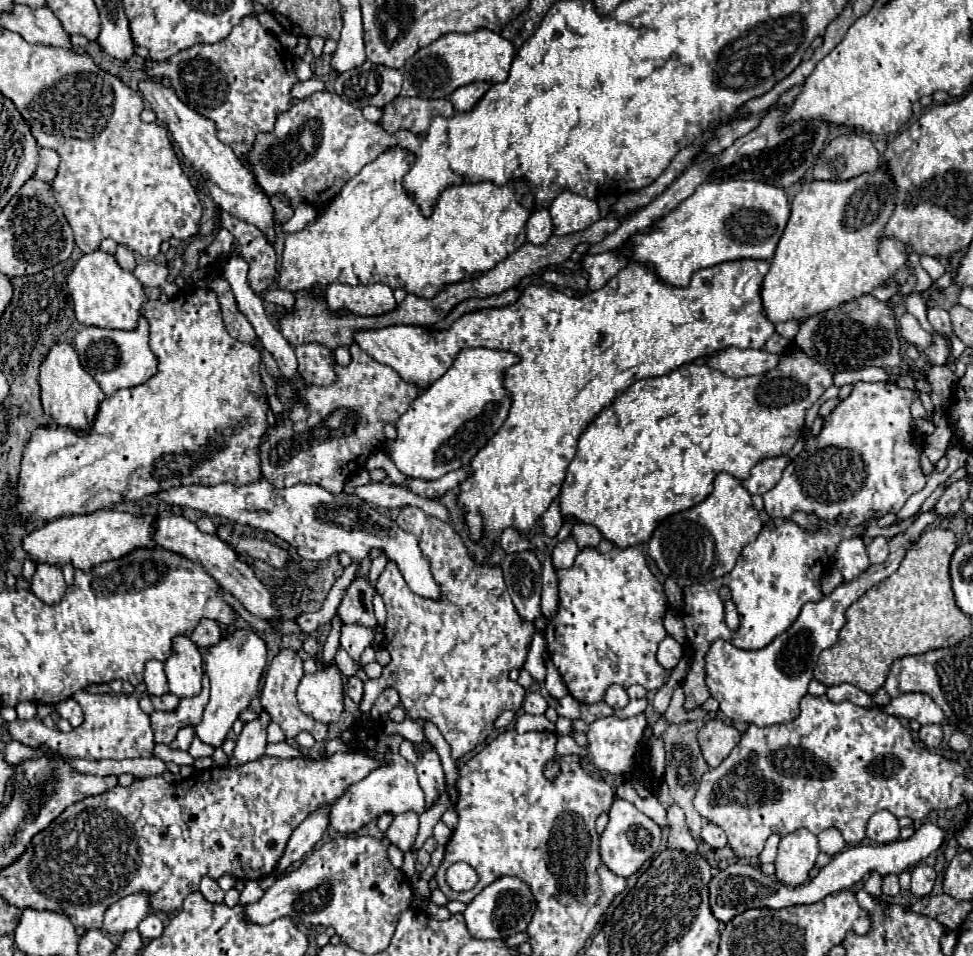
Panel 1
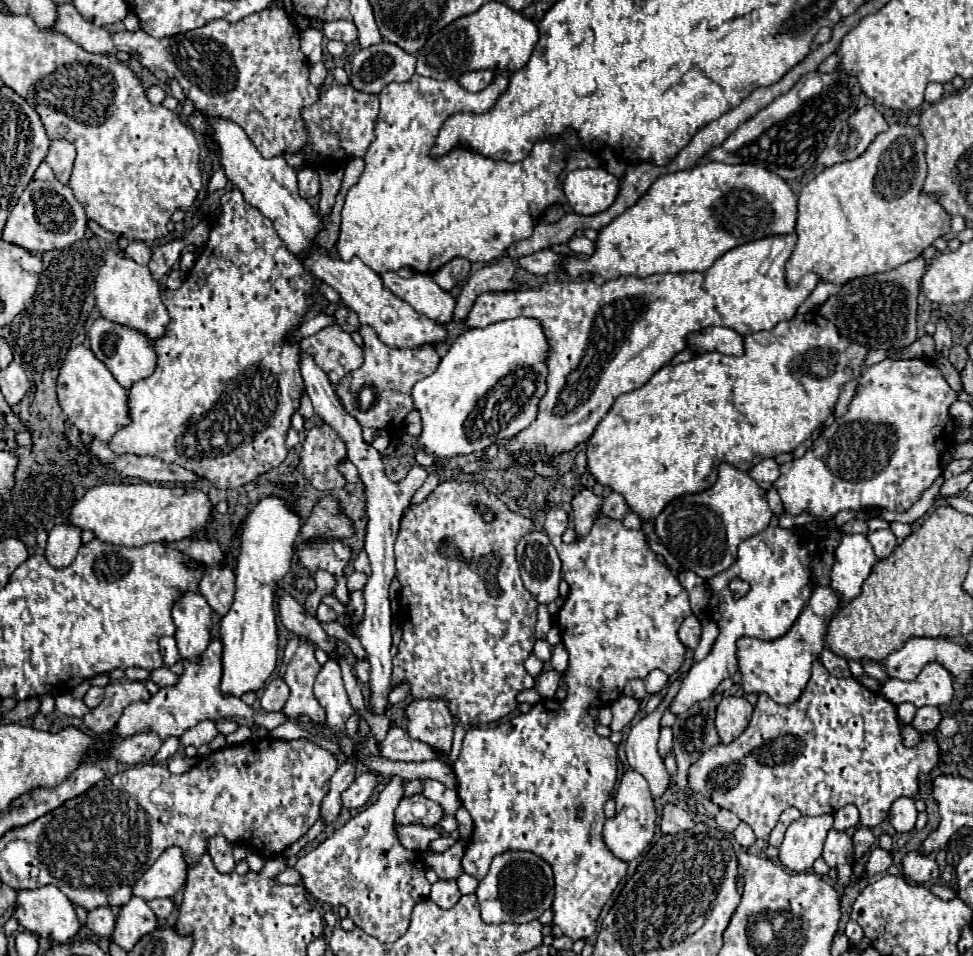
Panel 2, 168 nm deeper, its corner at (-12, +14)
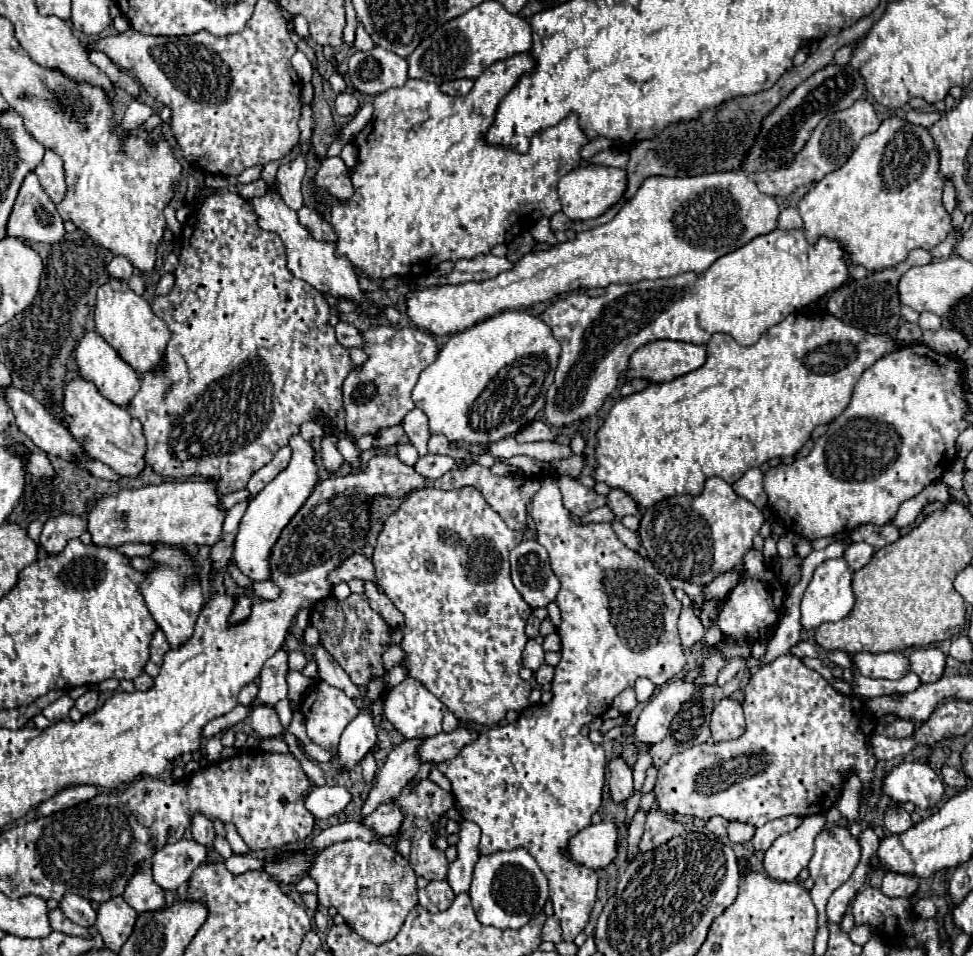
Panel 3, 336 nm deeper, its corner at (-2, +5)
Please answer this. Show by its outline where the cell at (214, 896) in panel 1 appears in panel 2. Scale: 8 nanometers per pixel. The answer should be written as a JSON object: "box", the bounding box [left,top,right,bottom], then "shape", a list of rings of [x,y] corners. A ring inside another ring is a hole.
{"box":[207,836,235,874],"shape":[[[215,836],[213,840],[209,840],[207,852],[209,852],[217,872],[231,874],[235,870],[235,862],[233,862],[233,854],[231,854],[231,844],[223,836]]]}

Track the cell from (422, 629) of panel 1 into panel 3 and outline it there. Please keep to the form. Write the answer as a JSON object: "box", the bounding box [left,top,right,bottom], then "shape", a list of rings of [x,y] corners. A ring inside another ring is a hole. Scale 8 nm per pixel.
{"box":[373,487,531,725],"shape":[[[461,487],[461,489],[453,489],[453,491],[419,489],[419,491],[409,493],[405,497],[405,501],[401,503],[399,511],[385,521],[383,531],[379,533],[379,539],[377,539],[377,547],[375,547],[375,553],[373,553],[375,581],[379,583],[383,593],[395,603],[395,607],[405,615],[405,637],[401,641],[401,649],[407,653],[407,659],[403,661],[403,665],[409,667],[409,675],[413,679],[421,681],[465,725],[495,725],[495,723],[505,719],[507,711],[513,709],[513,711],[519,713],[525,707],[529,707],[531,685],[529,685],[529,681],[523,681],[519,677],[519,671],[523,667],[521,653],[523,653],[523,647],[527,643],[525,623],[527,623],[527,619],[531,615],[531,607],[523,601],[519,591],[513,587],[513,583],[511,583],[511,569],[509,569],[509,553],[521,541],[523,541],[523,533],[509,529],[505,525],[505,521],[487,505],[483,495],[475,487]]]}

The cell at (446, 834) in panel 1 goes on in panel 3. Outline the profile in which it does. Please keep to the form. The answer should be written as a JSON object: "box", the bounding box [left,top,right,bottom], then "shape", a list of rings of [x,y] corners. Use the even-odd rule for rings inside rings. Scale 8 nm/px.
{"box":[303,785,351,819],"shape":[[[311,785],[311,791],[303,797],[307,811],[315,819],[327,819],[339,811],[345,809],[345,805],[351,801],[351,793],[345,787],[337,785]]]}

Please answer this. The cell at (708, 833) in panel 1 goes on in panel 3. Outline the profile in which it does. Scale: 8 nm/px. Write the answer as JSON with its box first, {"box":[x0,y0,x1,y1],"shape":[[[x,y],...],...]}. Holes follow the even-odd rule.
{"box":[707,817,727,835],"shape":[[[711,817],[707,821],[707,829],[715,835],[727,835],[727,821],[723,817]]]}

